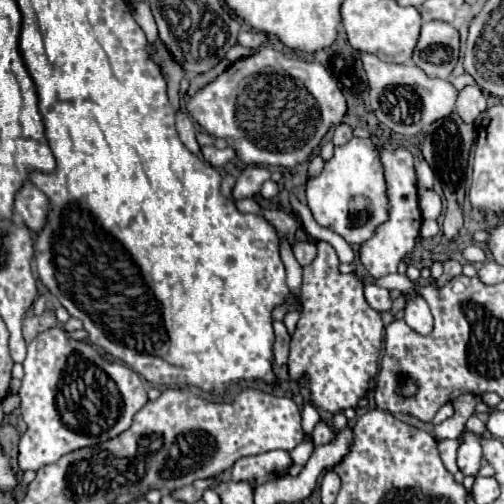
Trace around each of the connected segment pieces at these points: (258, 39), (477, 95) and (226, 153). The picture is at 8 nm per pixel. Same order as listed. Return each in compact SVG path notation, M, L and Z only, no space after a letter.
M242 31L238 35L238 43L244 47L260 47L266 41L270 41L270 37L264 33L256 33L256 31Z
M468 85L462 91L458 91L456 99L456 111L466 123L474 123L484 111L486 111L486 97L476 85Z
M208 145L208 147L202 147L202 155L204 159L214 165L214 167L222 167L224 163L232 161L236 157L236 151L232 147L226 147L226 149L216 149L214 145Z

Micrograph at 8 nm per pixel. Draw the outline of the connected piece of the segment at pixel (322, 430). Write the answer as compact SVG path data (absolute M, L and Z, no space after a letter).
M320 421L316 427L314 427L313 431L313 443L314 446L327 444L336 439L336 431L328 425L328 423L324 423L324 421Z

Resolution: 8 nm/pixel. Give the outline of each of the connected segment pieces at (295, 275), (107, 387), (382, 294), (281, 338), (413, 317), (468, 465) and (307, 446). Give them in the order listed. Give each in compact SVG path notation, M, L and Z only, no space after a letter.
M286 239L280 241L280 257L282 257L282 263L284 263L284 267L286 267L286 283L288 283L288 287L292 289L292 293L298 295L298 293L300 293L298 289L300 289L300 285L302 285L302 267L300 267L298 261L294 259L292 247L290 247L290 243L288 243Z
M58 325L40 333L32 343L28 343L28 355L24 359L24 379L18 395L22 399L20 411L28 425L26 433L20 437L18 465L22 471L38 471L44 465L56 463L66 453L114 439L116 435L128 431L134 415L148 403L148 395L138 373L118 361L108 361L96 351L96 347L84 341L70 339Z
M368 283L366 289L364 289L364 295L366 295L366 301L370 303L372 309L384 313L384 311L390 311L394 301L390 297L390 291L388 289L382 289L382 287L376 287L374 283Z
M274 321L274 333L276 333L276 343L274 343L274 363L278 367L284 367L288 363L288 351L290 351L290 335L284 327L282 321Z
M402 295L406 299L406 307L404 307L404 321L418 333L428 335L432 331L432 313L428 303L424 301L422 295Z
M464 431L460 437L460 447L458 447L458 467L464 475L476 477L480 463L482 463L480 437L472 431Z
M308 441L308 443L300 443L298 447L294 447L294 449L290 451L292 461L298 463L298 465L306 465L306 461L310 459L310 455L312 455L312 441Z

